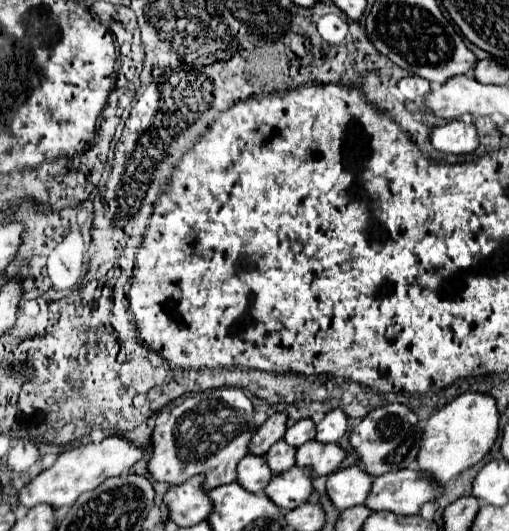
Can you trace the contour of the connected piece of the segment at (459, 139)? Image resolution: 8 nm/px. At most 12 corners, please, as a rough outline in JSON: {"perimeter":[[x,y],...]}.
{"perimeter":[[472,122],[432,128],[430,142],[444,154],[472,154],[480,144]]}

